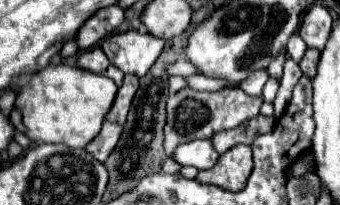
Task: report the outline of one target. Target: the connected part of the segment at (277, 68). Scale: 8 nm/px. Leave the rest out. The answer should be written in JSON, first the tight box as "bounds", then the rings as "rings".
{"bounds":[267,49,289,77],"rings":[[[283,49],[283,53],[279,53],[279,57],[275,57],[275,61],[267,67],[269,75],[271,75],[271,77],[281,77],[281,75],[283,75],[283,65],[285,65],[287,59],[289,59],[289,57],[287,57],[287,49]]]}

